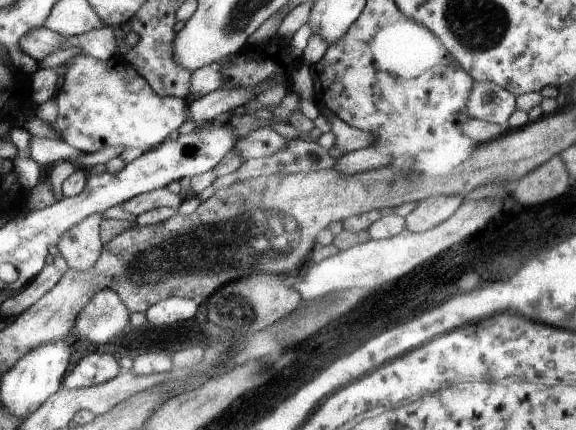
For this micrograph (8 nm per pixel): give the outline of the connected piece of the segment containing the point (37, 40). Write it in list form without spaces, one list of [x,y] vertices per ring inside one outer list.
[[[38,26],[29,29],[18,38],[18,47],[23,54],[29,55],[33,60],[39,60],[46,54],[57,51],[61,40],[63,40],[61,35],[55,34],[43,26]]]

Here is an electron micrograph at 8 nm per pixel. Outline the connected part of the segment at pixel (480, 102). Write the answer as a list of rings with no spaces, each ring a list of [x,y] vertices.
[[[475,81],[466,102],[471,119],[481,119],[506,126],[506,120],[516,109],[515,97],[495,83]]]

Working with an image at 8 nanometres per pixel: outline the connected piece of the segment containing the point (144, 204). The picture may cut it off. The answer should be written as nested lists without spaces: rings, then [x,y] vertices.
[[[161,187],[132,196],[120,203],[120,207],[123,211],[136,217],[155,207],[173,207],[177,210],[181,202],[183,199],[180,195],[173,194],[167,191],[165,187]]]

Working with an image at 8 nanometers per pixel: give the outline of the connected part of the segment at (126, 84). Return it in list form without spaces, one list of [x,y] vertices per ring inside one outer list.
[[[80,51],[59,65],[58,70],[61,82],[56,97],[57,115],[52,126],[64,143],[81,152],[95,152],[100,148],[119,144],[125,148],[139,148],[144,152],[161,145],[173,130],[188,120],[185,99],[159,96],[150,83],[124,62],[119,54],[101,61]]]

